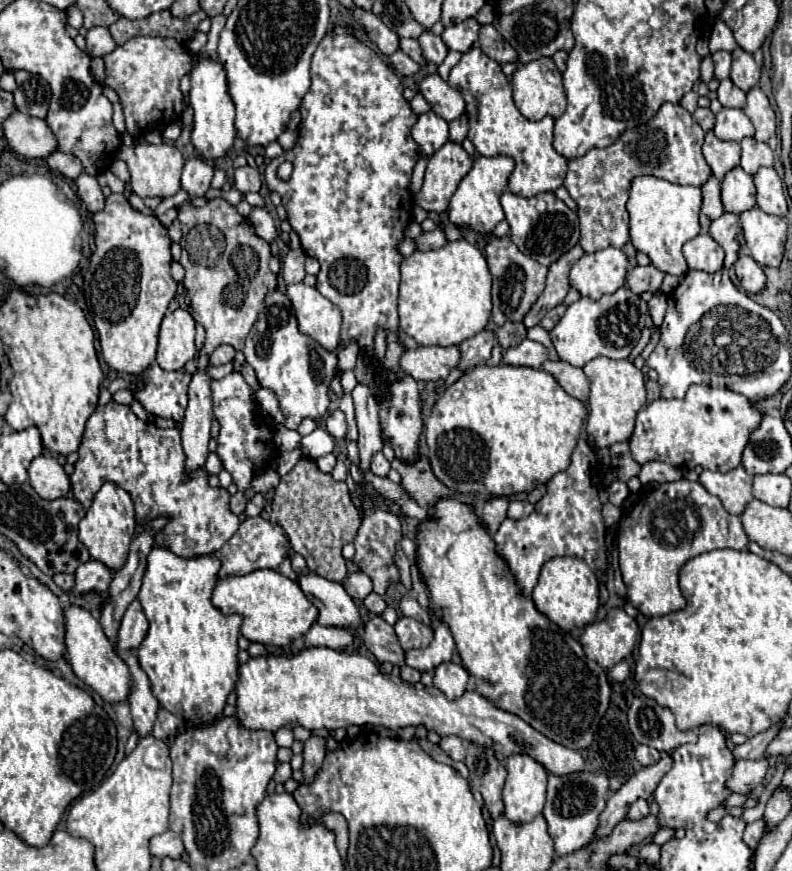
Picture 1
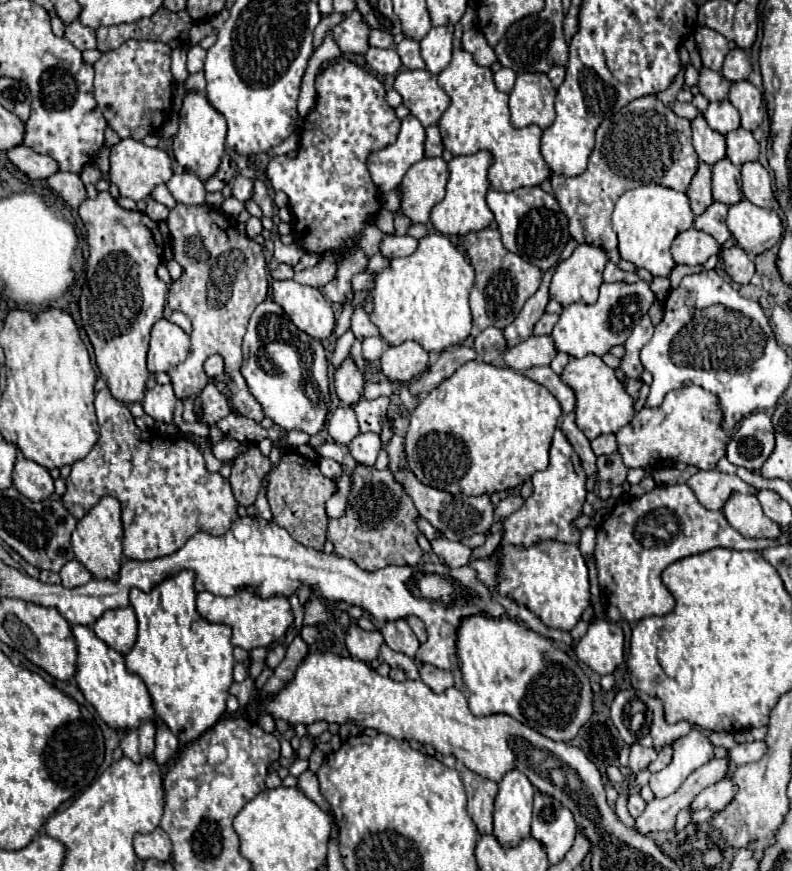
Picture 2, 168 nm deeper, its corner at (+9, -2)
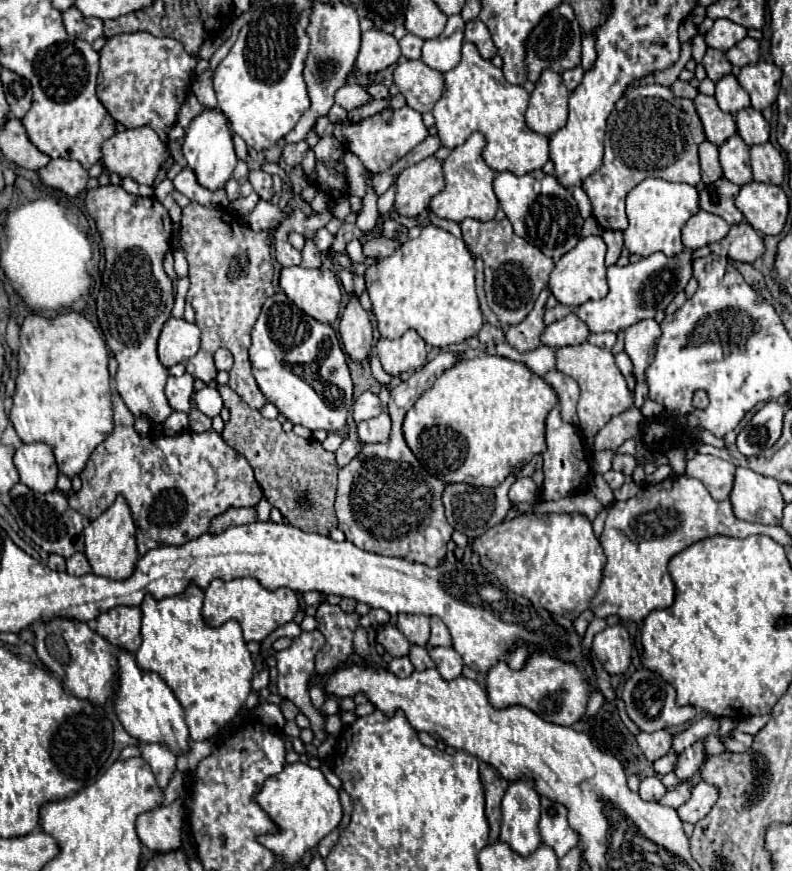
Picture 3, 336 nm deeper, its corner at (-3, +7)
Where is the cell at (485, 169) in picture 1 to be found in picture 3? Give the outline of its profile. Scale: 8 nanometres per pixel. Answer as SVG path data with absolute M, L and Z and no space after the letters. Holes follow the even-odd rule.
M473 133L463 145L455 147L453 153L443 161L445 171L445 189L431 199L429 209L441 217L455 223L461 223L465 219L477 219L477 221L493 221L495 213L499 209L499 201L493 191L493 177L495 171L485 163L483 149L487 145L487 139L481 133Z

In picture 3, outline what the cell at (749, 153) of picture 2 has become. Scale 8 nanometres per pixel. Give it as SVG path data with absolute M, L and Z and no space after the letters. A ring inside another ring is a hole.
M753 107L741 109L735 115L735 123L737 123L737 131L739 131L741 139L749 147L751 145L761 145L761 143L767 143L769 141L769 123Z

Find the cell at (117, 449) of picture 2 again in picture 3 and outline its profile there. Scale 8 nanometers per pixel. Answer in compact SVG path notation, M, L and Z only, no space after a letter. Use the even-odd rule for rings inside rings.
M113 393L115 429L113 433L91 453L85 469L81 471L83 487L69 497L69 505L95 519L101 515L117 495L123 495L131 507L131 515L137 525L137 549L139 555L161 545L181 545L209 529L209 523L229 509L257 507L263 493L253 477L253 469L247 459L229 447L215 431L183 433L175 437L167 435L139 435L135 431L135 415L127 409L119 393ZM175 491L183 497L185 507L181 517L157 519L153 505L167 493Z

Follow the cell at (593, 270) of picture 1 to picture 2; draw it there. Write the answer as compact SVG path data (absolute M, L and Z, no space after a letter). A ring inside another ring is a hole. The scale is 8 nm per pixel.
M579 244L567 260L561 260L553 272L549 294L563 308L573 302L595 304L599 286L603 282L601 274L607 256L603 248L593 244Z

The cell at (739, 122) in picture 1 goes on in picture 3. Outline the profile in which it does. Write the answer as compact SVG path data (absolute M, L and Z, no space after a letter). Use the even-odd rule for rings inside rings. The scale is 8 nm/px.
M725 75L725 79L717 81L715 99L717 99L721 111L731 113L731 115L735 115L737 111L749 107L749 95L739 85L739 81L735 79L735 75Z

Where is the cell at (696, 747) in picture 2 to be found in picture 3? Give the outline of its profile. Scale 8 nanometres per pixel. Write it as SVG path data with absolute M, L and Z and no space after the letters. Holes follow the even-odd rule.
M703 739L697 741L697 743L693 743L689 749L685 749L679 755L679 759L675 763L675 769L673 769L675 775L679 777L679 781L691 779L701 769L705 757L707 757L707 753L705 753L705 741Z

